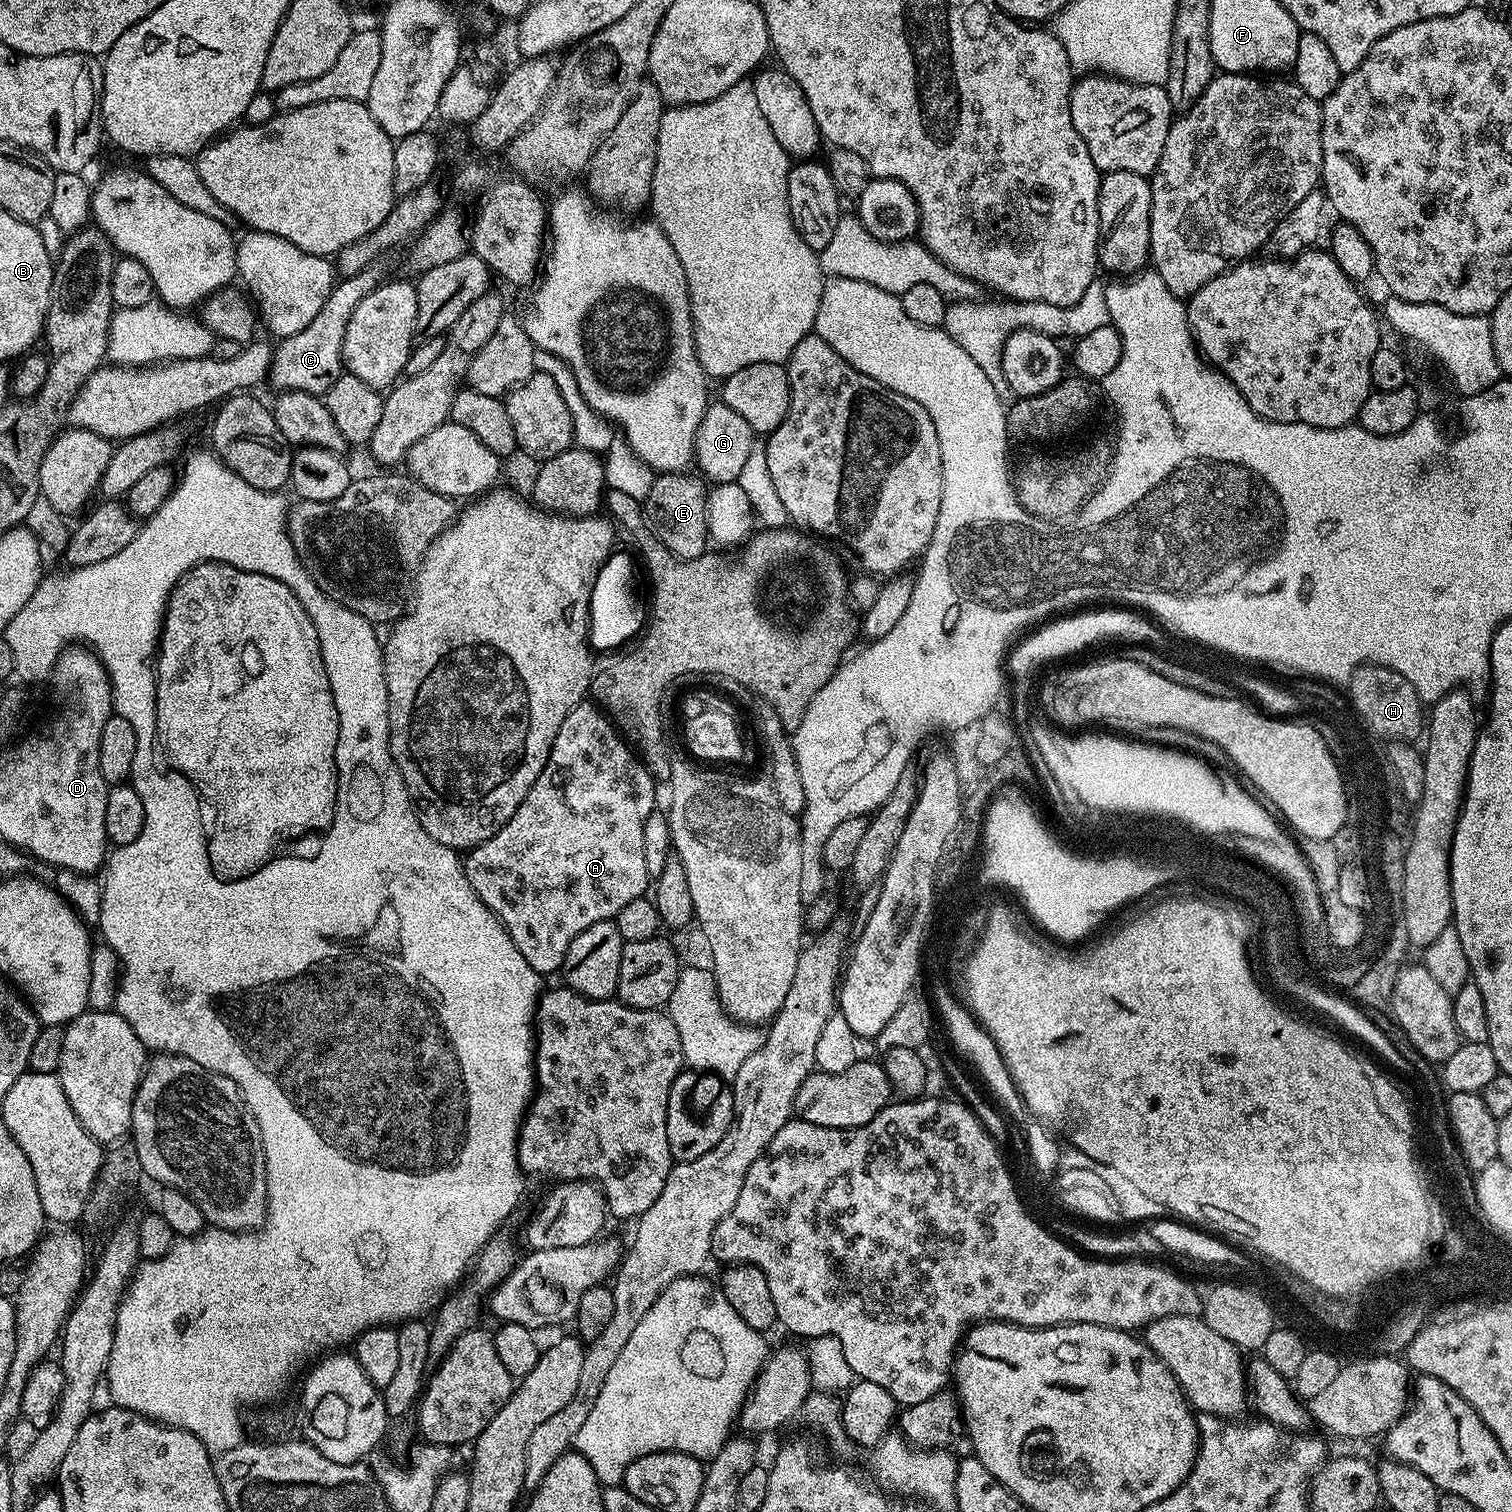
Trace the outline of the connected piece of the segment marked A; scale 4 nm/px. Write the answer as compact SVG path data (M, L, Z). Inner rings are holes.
M581 702L566 714L558 734L554 738L554 746L548 755L546 766L542 774L534 782L534 786L528 791L528 797L514 810L510 822L498 830L486 842L482 842L477 848L471 849L463 857L464 873L470 878L470 886L474 886L474 894L482 898L482 902L489 908L503 924L504 929L510 934L514 946L518 946L522 958L530 962L535 972L547 974L547 972L559 973L564 966L566 950L582 930L590 930L594 922L603 920L615 921L618 910L622 906L634 902L634 898L645 895L650 888L650 877L646 870L646 857L642 854L642 826L646 826L646 818L657 807L656 804L657 781L652 779L651 772L644 767L638 759L637 753L626 743L623 736L614 727L611 719L595 703Z

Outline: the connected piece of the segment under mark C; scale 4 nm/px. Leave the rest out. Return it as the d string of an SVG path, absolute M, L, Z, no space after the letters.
M387 259L375 260L366 270L360 270L353 276L345 276L333 287L330 298L318 310L318 315L306 330L298 330L298 334L285 336L275 345L272 368L268 372L270 384L280 392L305 392L323 397L325 392L334 386L334 382L342 375L344 355L342 342L346 338L346 326L350 322L350 314L358 310L358 302L366 298L375 288L389 279Z

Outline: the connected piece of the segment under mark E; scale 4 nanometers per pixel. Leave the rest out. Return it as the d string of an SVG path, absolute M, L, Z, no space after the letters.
M667 472L655 477L650 494L642 501L644 522L648 529L674 554L677 560L693 560L705 555L710 548L708 534L708 493L705 481L699 475L688 476L684 472Z

